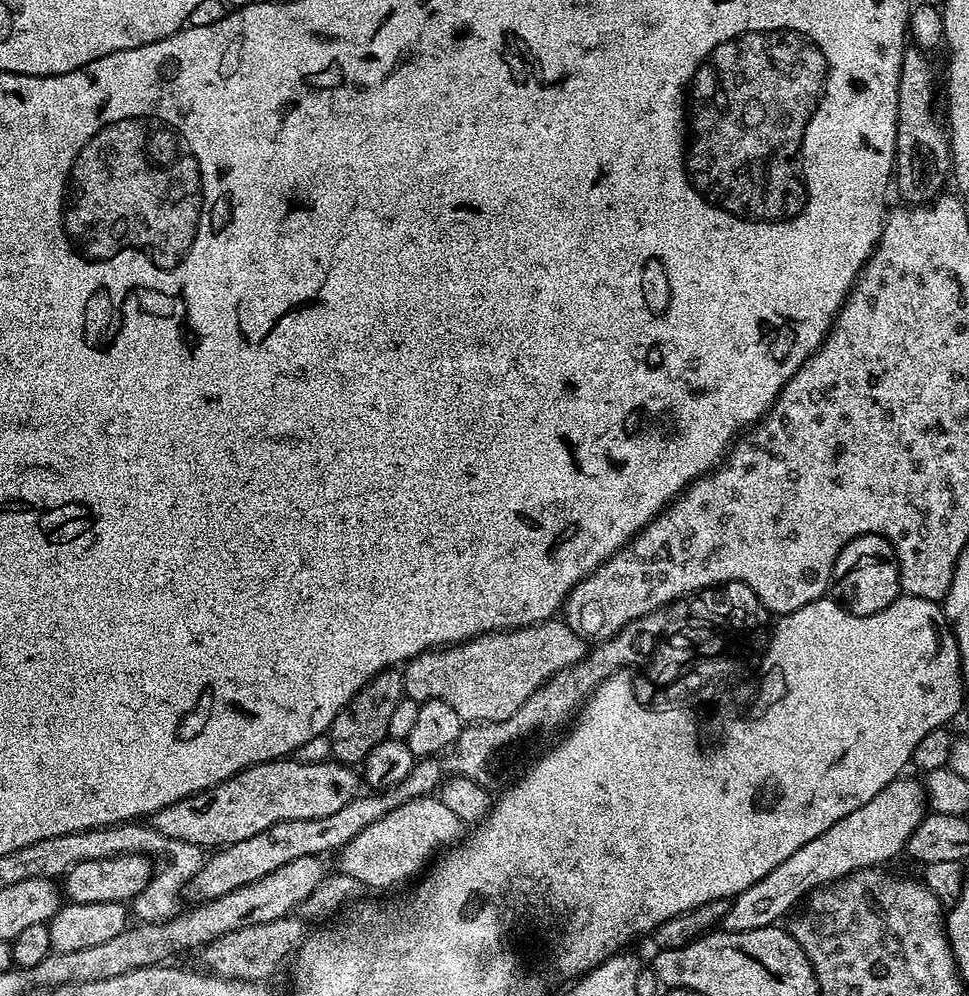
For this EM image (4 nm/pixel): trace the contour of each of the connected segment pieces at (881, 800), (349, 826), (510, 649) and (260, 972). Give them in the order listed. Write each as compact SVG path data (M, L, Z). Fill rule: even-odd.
M904 779L890 781L866 802L866 806L858 806L858 810L846 814L846 818L834 822L830 830L818 834L818 838L810 838L810 842L794 850L786 862L774 866L766 878L740 892L731 901L731 908L722 921L723 927L730 932L771 928L817 888L835 884L863 868L884 866L887 860L903 853L910 834L914 834L926 815L925 785L920 780Z
M390 786L368 794L372 796L358 794L350 802L346 802L342 810L337 810L335 814L326 814L326 818L278 822L266 831L254 834L254 838L246 838L246 842L225 844L205 859L198 874L188 879L188 883L184 885L183 899L192 900L188 902L203 902L222 898L222 894L230 894L230 890L238 890L250 882L258 882L258 878L266 878L266 874L278 870L278 866L286 866L286 862L294 862L294 858L323 857L324 852L339 853L366 826L382 819L399 806L402 801L400 794L401 786Z
M553 618L545 620L543 624L529 626L527 628L513 628L509 630L501 630L493 633L480 633L469 640L463 641L461 645L453 645L447 648L424 652L416 658L405 663L401 675L401 687L403 693L412 700L417 700L424 703L427 700L442 700L450 706L456 714L465 723L492 723L494 721L504 721L508 717L512 717L518 709L525 704L526 698L532 696L534 690L538 689L551 678L554 674L561 672L561 670L568 668L571 665L578 663L584 659L586 655L586 641L584 637L578 635L574 630L570 630L568 621L563 618Z
M285 918L265 924L246 926L237 932L219 936L203 949L204 960L212 967L208 968L221 976L247 977L250 972L248 964L252 964L252 972L257 977L271 977L270 974L275 970L276 964L282 963L284 959L287 961L304 942L306 929L304 929L303 922L292 919Z

